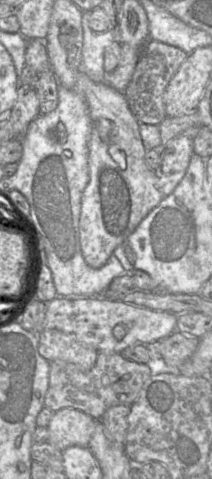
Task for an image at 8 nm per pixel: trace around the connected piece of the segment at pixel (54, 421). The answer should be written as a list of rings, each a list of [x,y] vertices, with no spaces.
[[[62,408],[53,413],[47,426],[47,442],[63,451],[70,446],[88,446],[96,419],[74,408]]]

